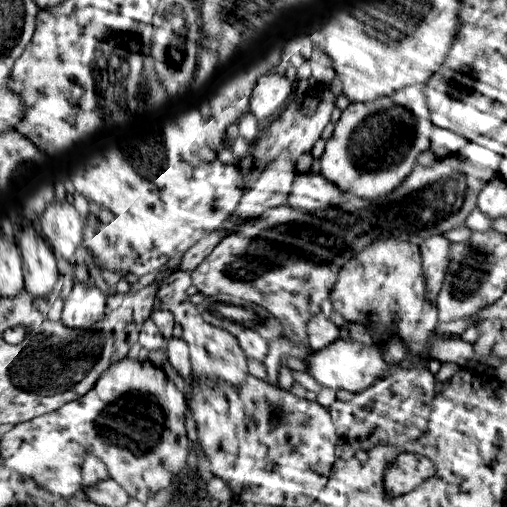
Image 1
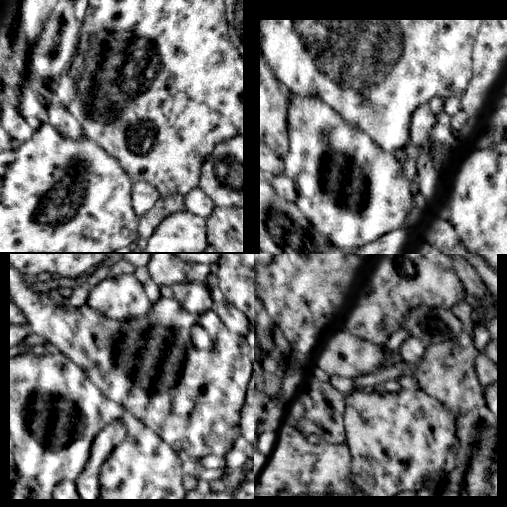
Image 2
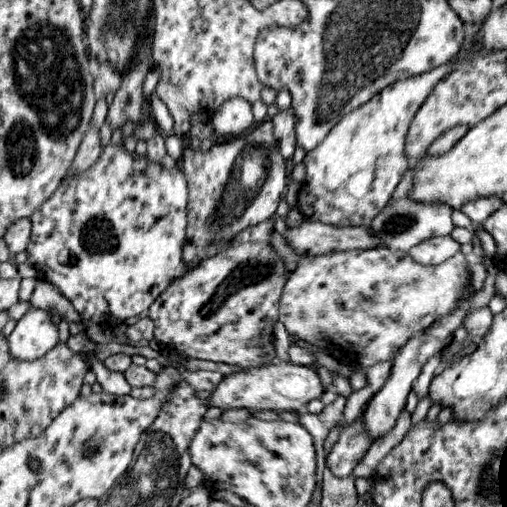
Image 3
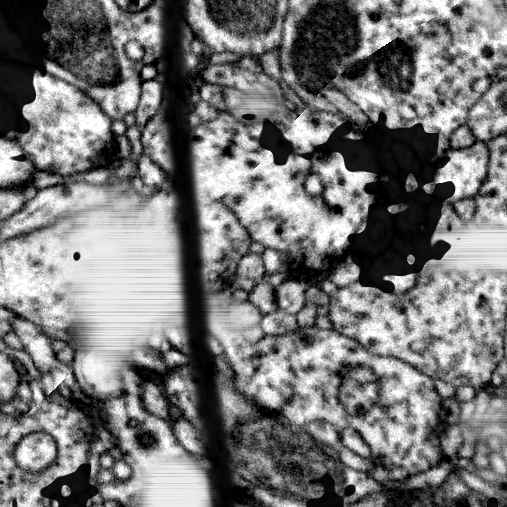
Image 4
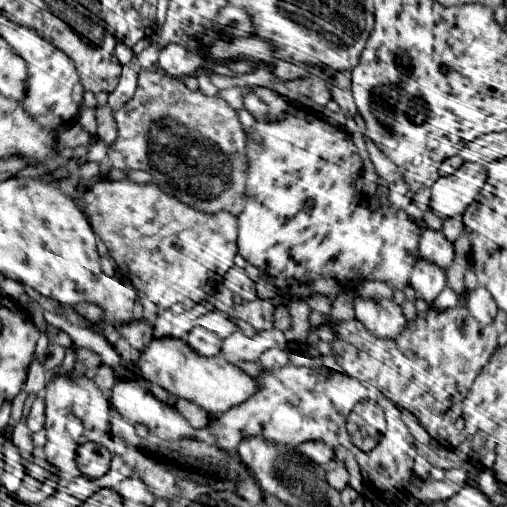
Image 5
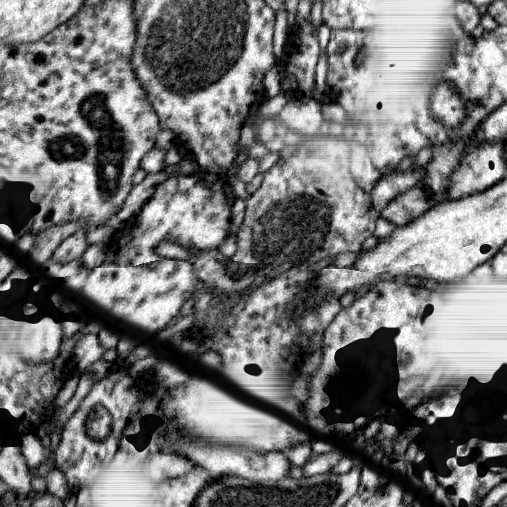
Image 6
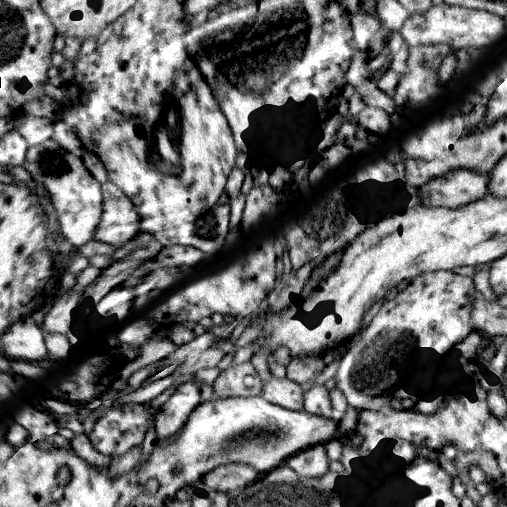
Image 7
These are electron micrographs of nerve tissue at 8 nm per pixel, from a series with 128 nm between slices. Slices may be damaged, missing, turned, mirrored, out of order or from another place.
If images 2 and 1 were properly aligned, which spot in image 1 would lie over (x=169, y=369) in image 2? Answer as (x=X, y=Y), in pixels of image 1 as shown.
(x=29, y=374)

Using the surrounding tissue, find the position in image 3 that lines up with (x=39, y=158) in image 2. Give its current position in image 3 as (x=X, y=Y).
(x=118, y=171)

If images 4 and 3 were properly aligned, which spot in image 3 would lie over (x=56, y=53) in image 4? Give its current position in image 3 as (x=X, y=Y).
(x=373, y=72)

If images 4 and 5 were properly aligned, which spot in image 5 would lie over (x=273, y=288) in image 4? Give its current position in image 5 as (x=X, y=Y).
(x=256, y=299)

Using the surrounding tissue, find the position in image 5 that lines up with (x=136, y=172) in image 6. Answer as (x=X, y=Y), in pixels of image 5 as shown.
(x=364, y=129)

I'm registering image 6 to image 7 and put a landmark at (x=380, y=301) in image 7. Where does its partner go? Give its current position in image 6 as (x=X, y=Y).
(x=339, y=317)

